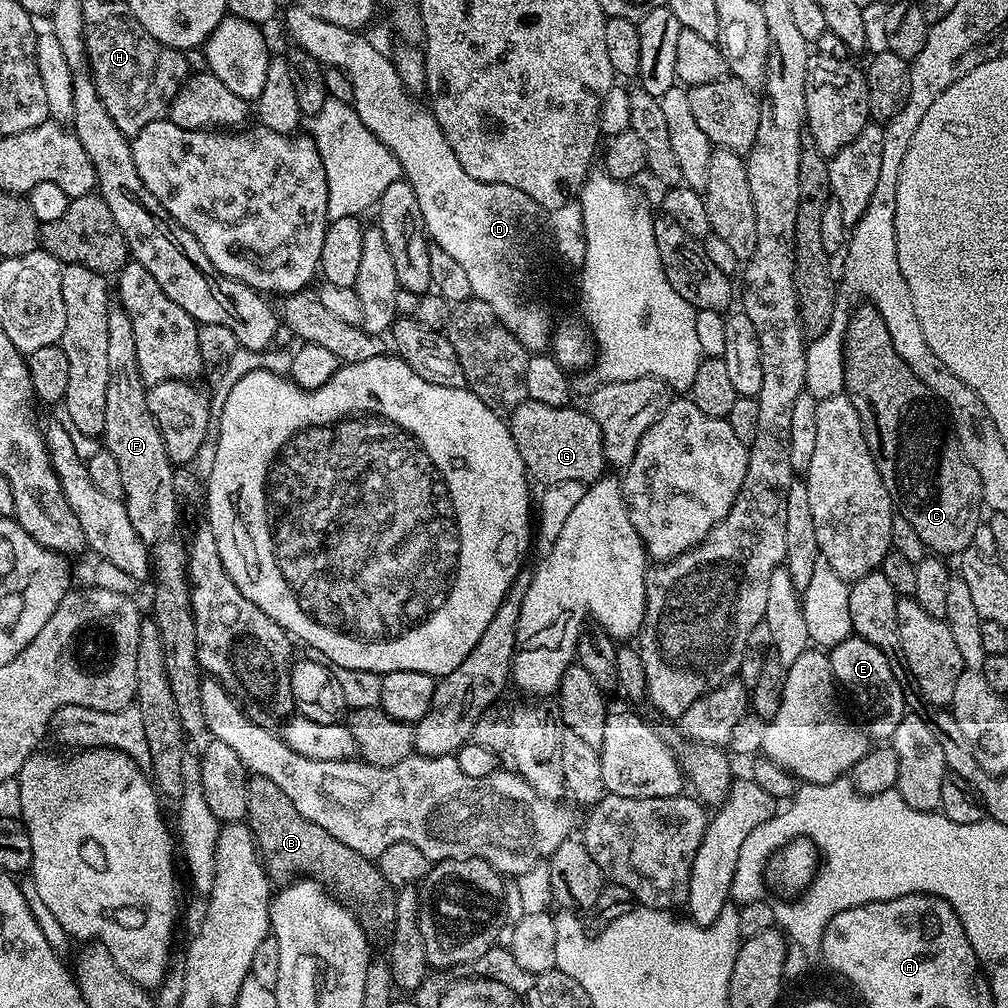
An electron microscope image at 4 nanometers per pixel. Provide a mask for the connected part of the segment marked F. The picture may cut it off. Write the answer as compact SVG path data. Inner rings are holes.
M112 306L106 318L106 343L110 361L110 386L106 388L106 426L103 447L114 454L122 473L122 497L130 522L142 538L152 546L171 537L176 528L178 497L174 486L174 465L166 454L162 434L148 409L148 393L138 370L138 350L134 346L134 330L123 308Z

